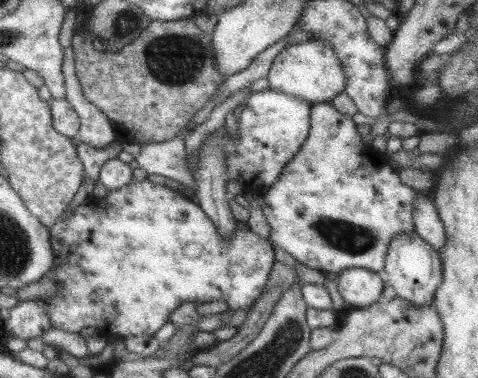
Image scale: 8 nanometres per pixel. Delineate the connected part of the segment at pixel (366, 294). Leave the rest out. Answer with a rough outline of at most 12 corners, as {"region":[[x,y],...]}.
{"region":[[350,268],[337,276],[346,305],[365,308],[378,302],[381,273]]}

